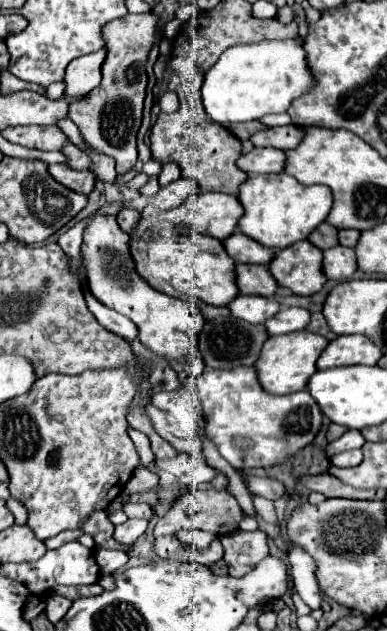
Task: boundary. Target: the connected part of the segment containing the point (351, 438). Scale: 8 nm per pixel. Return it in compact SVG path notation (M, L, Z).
M348 430L342 438L338 438L338 440L334 440L334 442L328 444L328 448L326 448L326 456L332 458L334 454L340 454L340 452L344 452L344 450L350 450L350 448L362 448L362 444L364 444L362 434L360 434L358 430Z

